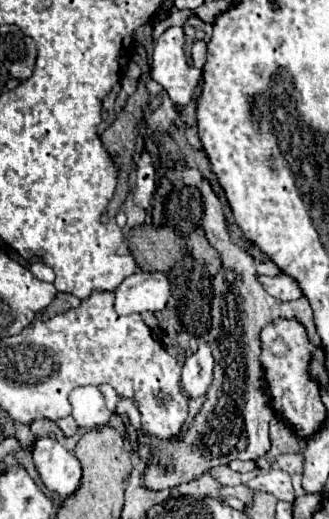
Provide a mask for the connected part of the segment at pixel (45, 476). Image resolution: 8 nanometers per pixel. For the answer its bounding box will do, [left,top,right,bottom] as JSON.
[32,438,82,500]

